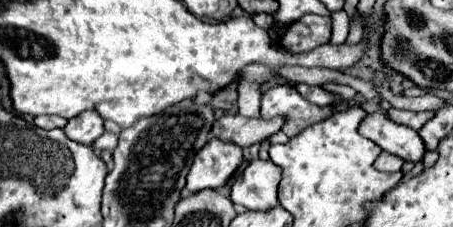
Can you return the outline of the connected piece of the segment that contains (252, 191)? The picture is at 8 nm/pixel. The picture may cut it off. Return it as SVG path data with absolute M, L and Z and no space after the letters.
M253 159L237 185L233 185L231 201L251 211L269 211L277 201L277 185L281 181L281 167L271 161Z

